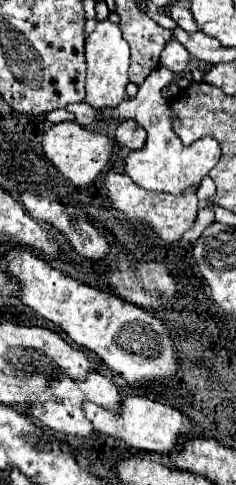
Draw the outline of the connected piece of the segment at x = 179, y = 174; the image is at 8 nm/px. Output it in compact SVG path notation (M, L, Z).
M162 66L156 67L150 77L146 78L144 85L138 89L136 99L124 99L114 111L110 111L110 119L134 119L148 133L146 147L142 151L130 151L124 159L124 173L142 189L180 195L188 187L200 187L202 179L218 163L220 147L218 141L210 137L204 137L198 143L186 147L170 129L170 107L162 95L162 88L171 84L174 76L172 71Z

